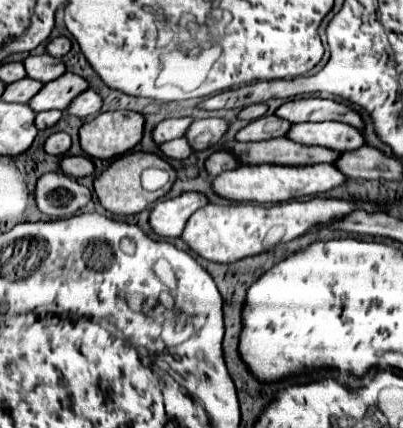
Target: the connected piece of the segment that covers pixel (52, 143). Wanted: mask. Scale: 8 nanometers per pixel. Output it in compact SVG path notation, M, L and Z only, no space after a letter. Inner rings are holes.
M65 131L53 133L47 141L45 141L45 151L51 155L65 155L71 149L71 137Z

